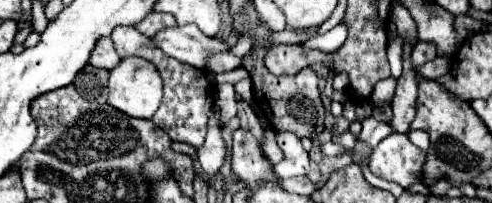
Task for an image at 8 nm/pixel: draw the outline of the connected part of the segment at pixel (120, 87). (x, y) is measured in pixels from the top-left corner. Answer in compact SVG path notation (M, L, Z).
M124 59L108 81L108 103L136 119L152 119L162 101L162 79L148 61Z

